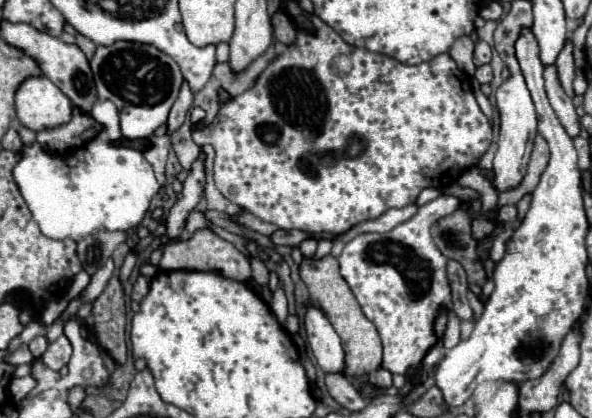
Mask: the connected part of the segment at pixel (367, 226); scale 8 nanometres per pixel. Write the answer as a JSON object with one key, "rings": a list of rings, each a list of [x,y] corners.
{"rings":[[[407,204],[407,206],[403,206],[403,208],[391,208],[391,210],[387,210],[383,216],[379,216],[377,220],[361,222],[359,226],[351,228],[349,232],[337,236],[337,240],[349,242],[351,238],[355,238],[357,234],[363,234],[363,232],[389,232],[389,230],[393,230],[397,224],[409,220],[417,210],[419,210],[417,204]]]}

